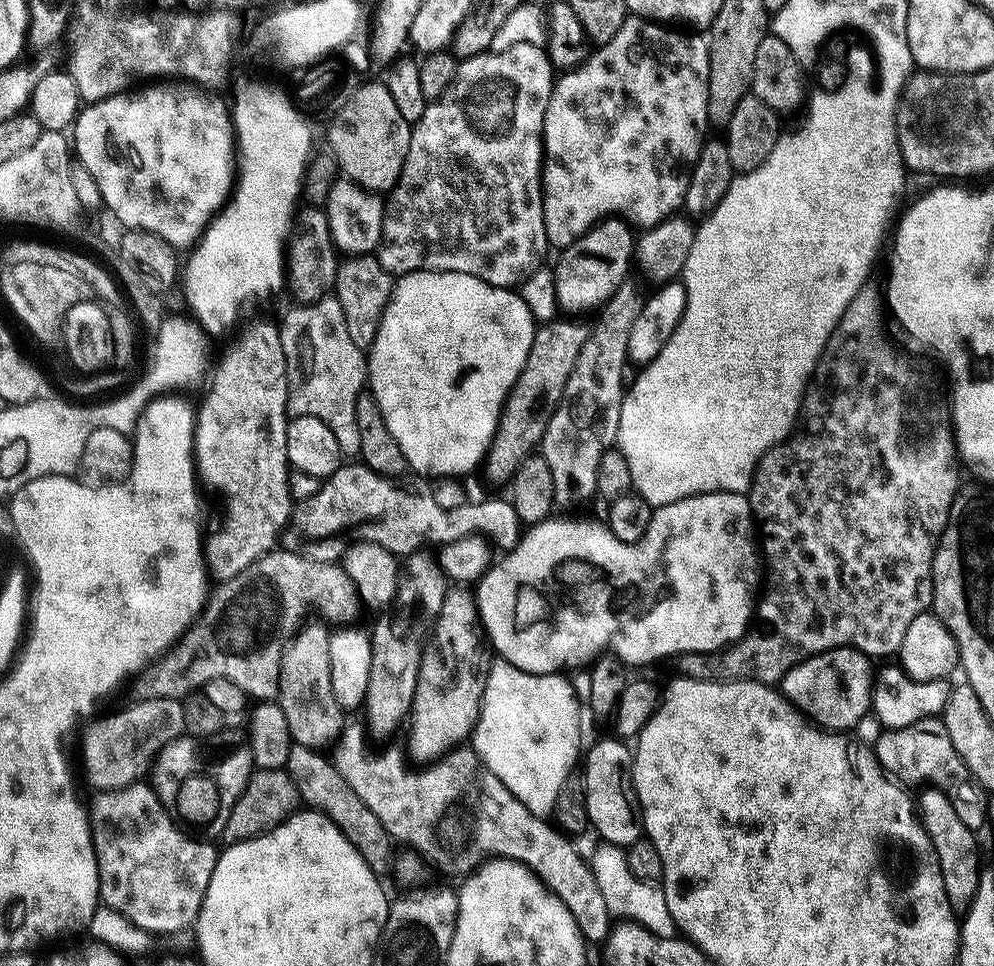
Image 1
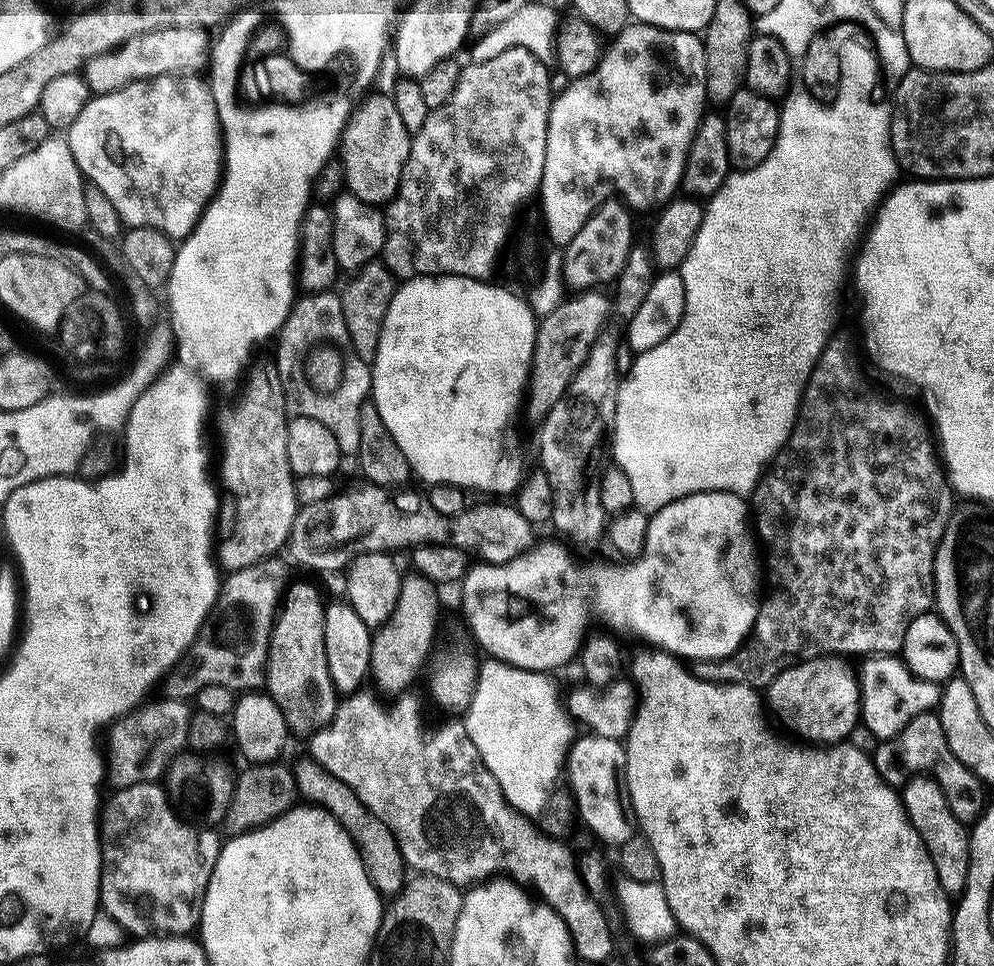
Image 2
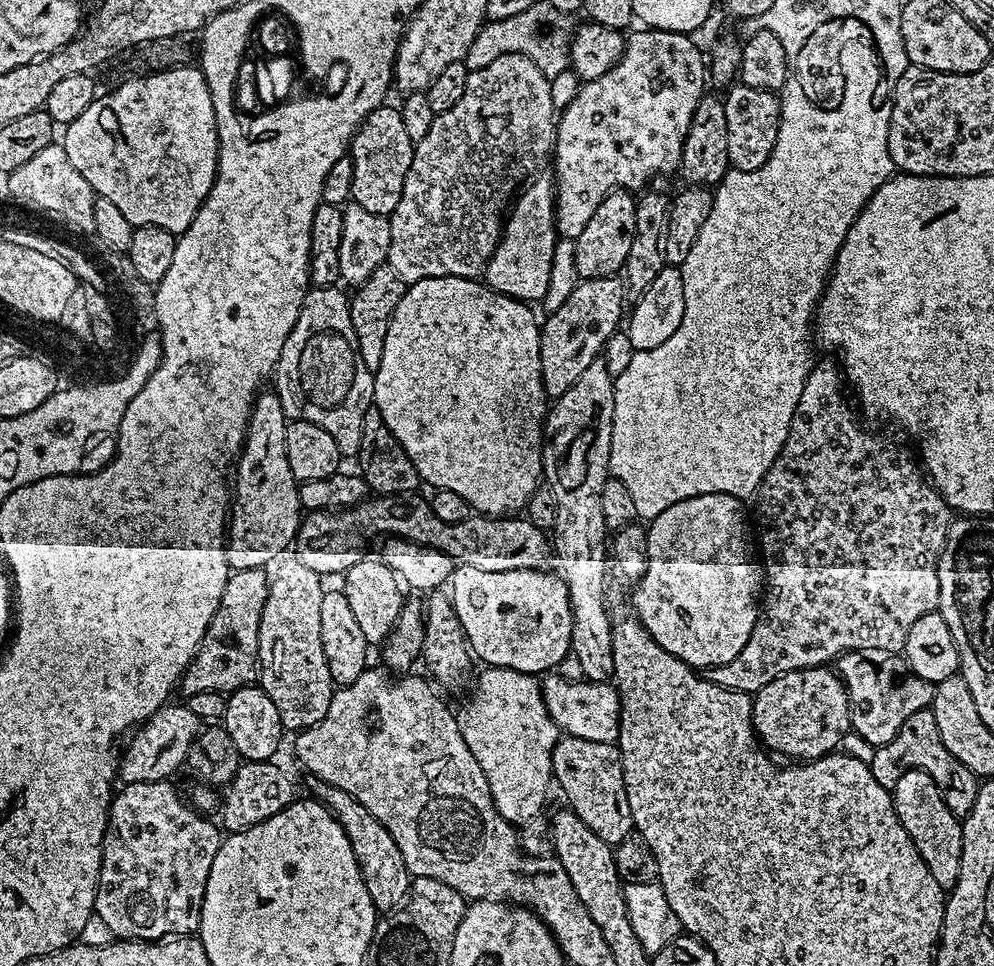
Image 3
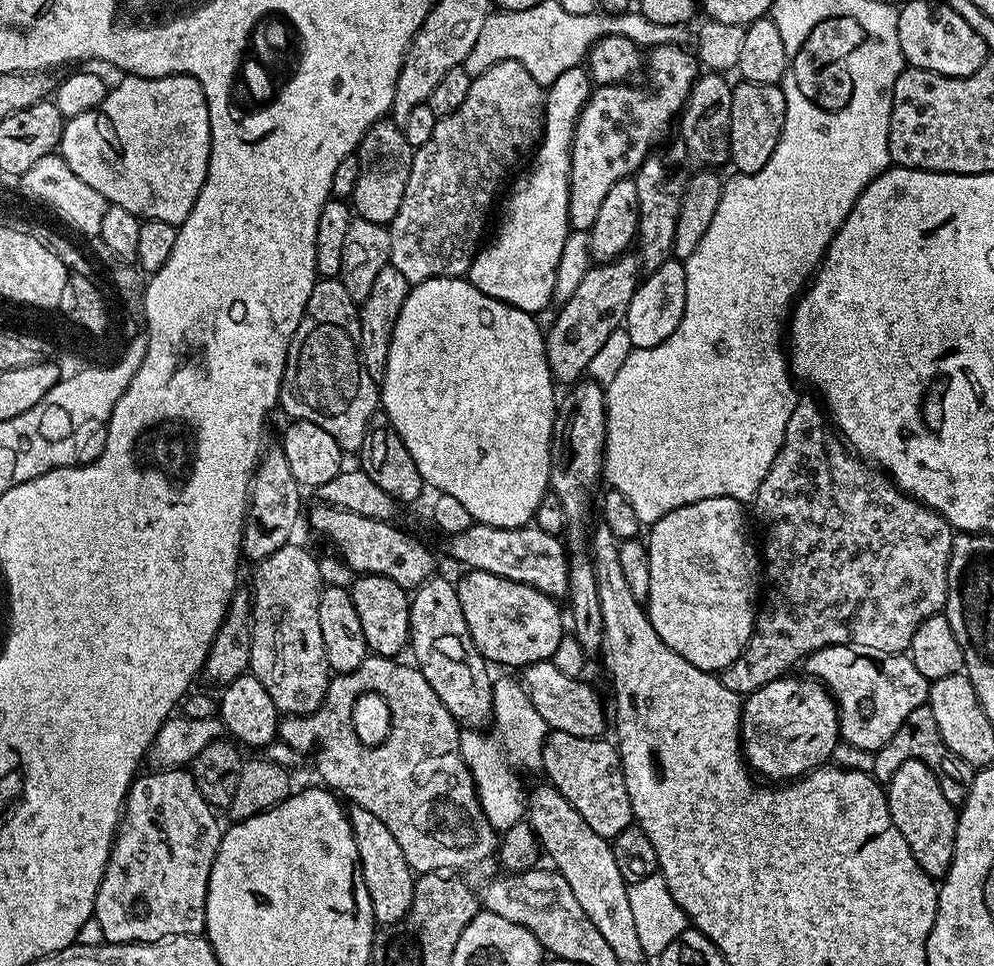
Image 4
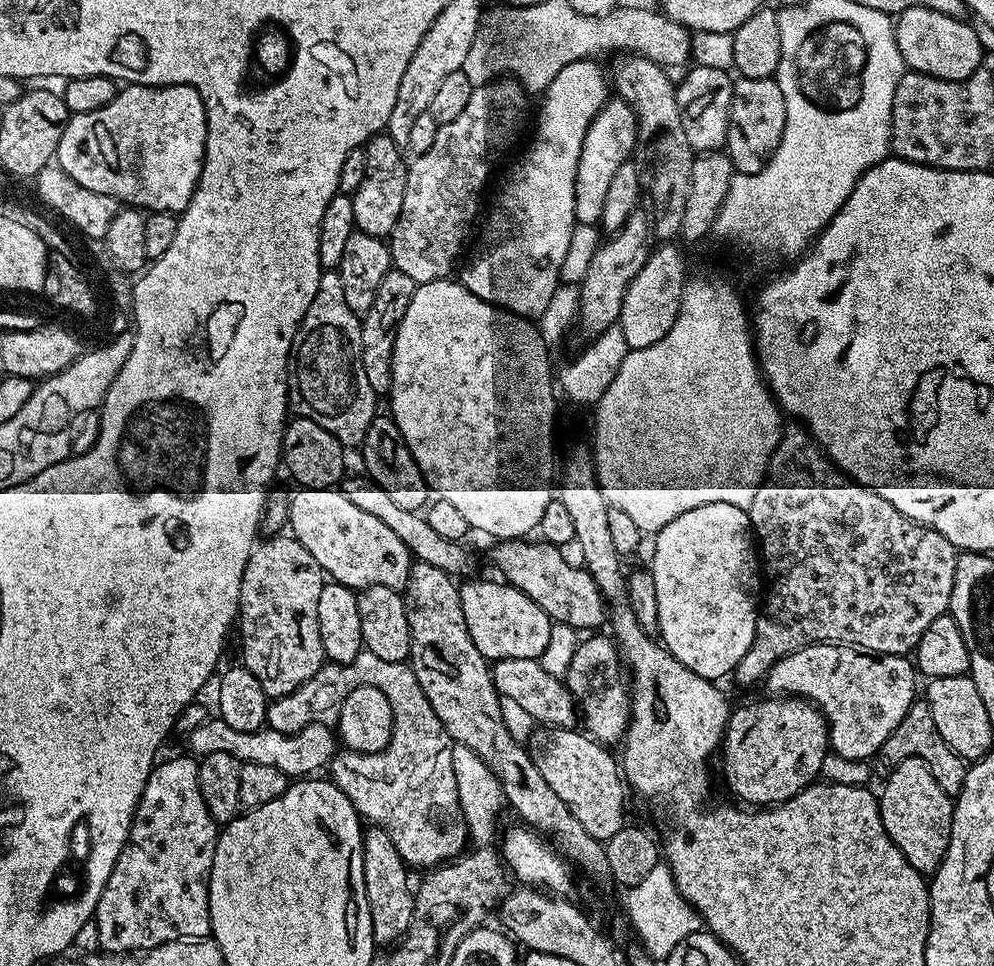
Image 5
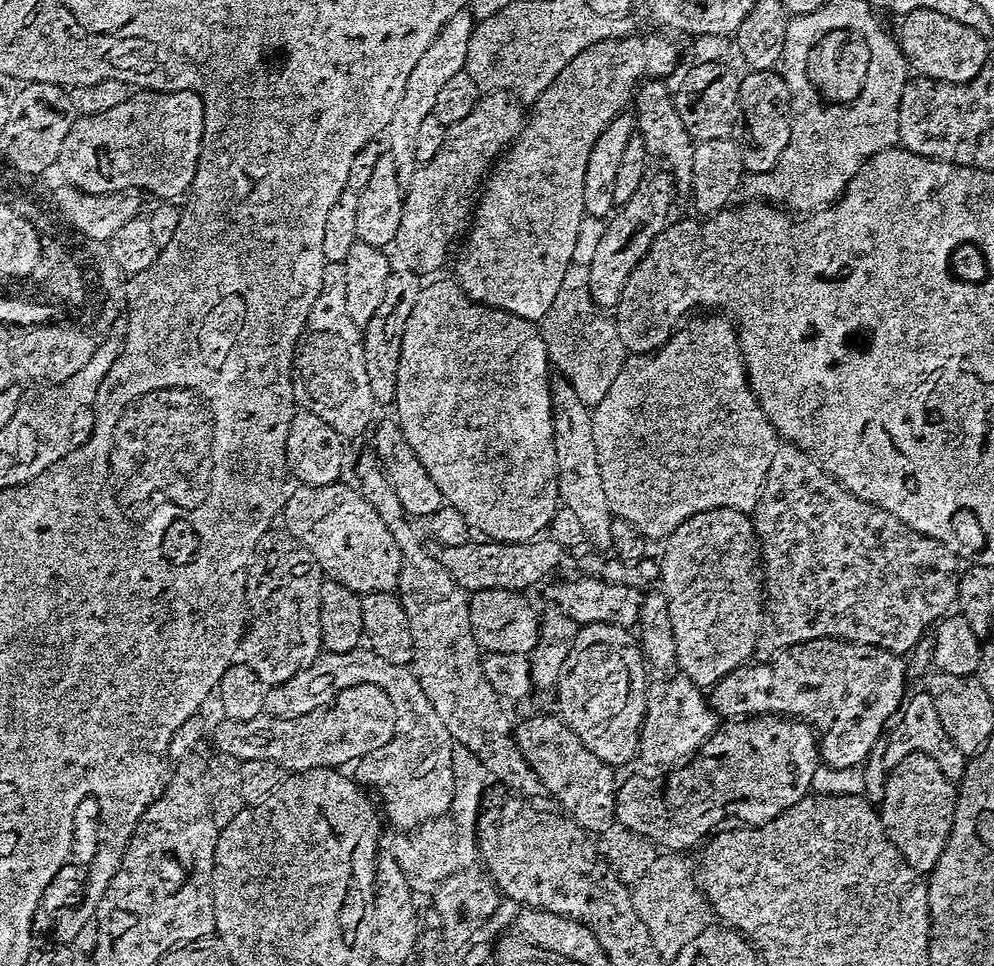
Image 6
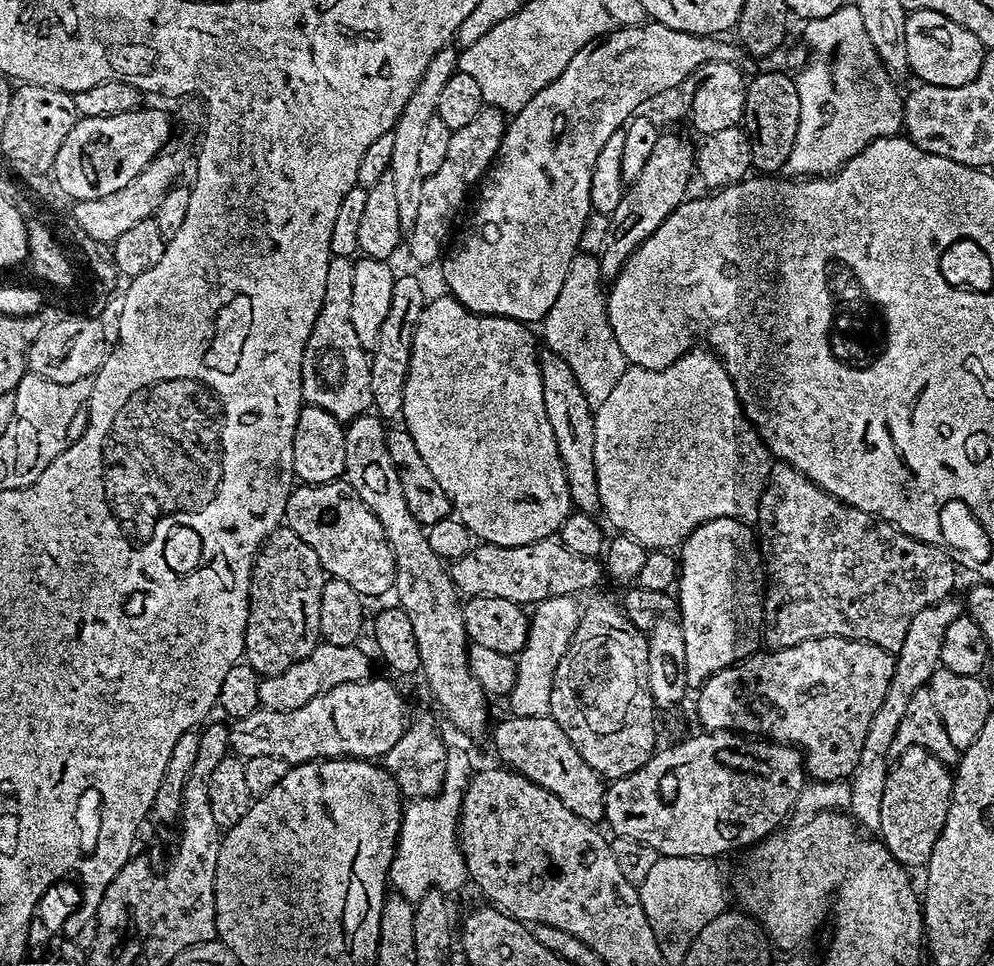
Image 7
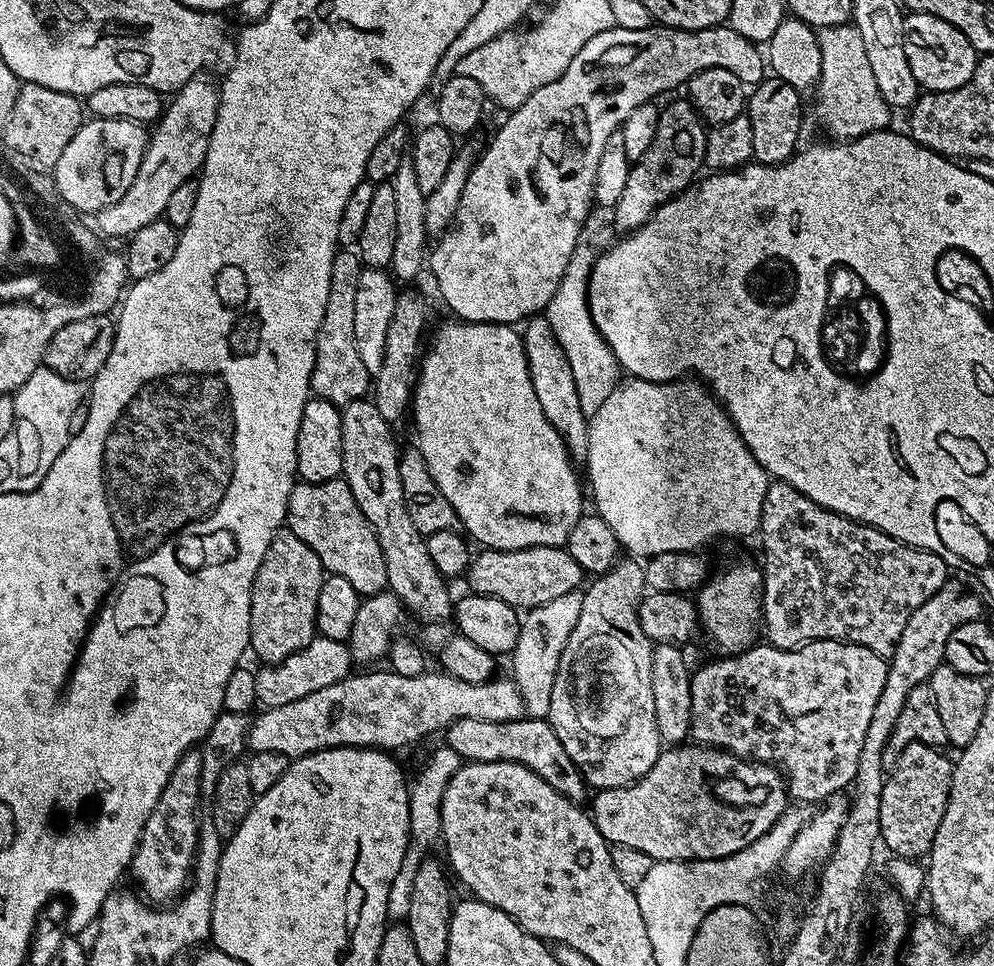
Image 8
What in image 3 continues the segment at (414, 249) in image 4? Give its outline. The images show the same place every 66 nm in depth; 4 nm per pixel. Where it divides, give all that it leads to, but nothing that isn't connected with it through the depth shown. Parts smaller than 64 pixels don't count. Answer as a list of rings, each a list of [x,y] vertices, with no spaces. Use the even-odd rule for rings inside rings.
[[[517,52],[502,54],[498,58],[494,58],[494,62],[469,71],[466,78],[466,88],[462,90],[462,96],[458,98],[458,102],[454,102],[454,106],[450,106],[450,110],[437,112],[430,130],[426,133],[426,138],[415,141],[412,149],[410,170],[406,174],[406,182],[402,186],[402,198],[398,202],[398,206],[393,210],[392,215],[388,217],[390,222],[390,250],[386,262],[394,270],[394,274],[398,274],[398,278],[404,280],[405,285],[416,284],[419,280],[438,278],[439,276],[476,278],[483,273],[489,258],[494,254],[496,244],[500,241],[500,233],[504,227],[506,213],[510,208],[510,201],[517,195],[518,189],[525,181],[537,175],[539,168],[536,167],[547,156],[549,159],[550,153],[553,151],[554,117],[557,112],[556,105],[552,103],[551,79],[544,76],[542,70],[538,70],[538,66],[528,56],[523,56]]]

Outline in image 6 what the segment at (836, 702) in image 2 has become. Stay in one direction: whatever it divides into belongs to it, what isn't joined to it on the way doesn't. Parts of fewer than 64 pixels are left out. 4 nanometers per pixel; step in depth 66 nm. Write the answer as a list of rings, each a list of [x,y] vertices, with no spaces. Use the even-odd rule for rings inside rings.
[[[774,715],[728,718],[691,759],[673,767],[676,769],[665,778],[664,784],[656,776],[628,776],[625,780],[623,777],[616,790],[615,823],[650,838],[657,849],[684,854],[687,848],[699,845],[705,837],[715,833],[723,820],[755,826],[778,818],[778,814],[790,810],[790,806],[812,792],[811,779],[821,763],[818,737],[812,725],[799,718]]]

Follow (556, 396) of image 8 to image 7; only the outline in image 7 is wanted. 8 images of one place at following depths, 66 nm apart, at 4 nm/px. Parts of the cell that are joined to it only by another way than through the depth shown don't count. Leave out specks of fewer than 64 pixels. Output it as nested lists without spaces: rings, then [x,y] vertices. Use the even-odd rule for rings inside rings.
[[[544,350],[539,353],[538,359],[542,380],[542,402],[546,402],[546,418],[550,418],[550,430],[554,430],[554,442],[558,442],[558,454],[562,458],[572,507],[577,512],[599,513],[601,506],[598,498],[598,474],[594,466],[594,409],[586,402],[586,394],[582,394],[582,389],[578,387],[578,378],[574,378],[574,370],[570,370],[566,358],[562,358],[557,352]]]

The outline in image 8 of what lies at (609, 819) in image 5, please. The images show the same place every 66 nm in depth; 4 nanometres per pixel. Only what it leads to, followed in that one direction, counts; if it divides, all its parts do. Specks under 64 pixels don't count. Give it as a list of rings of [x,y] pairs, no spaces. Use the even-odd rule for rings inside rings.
[[[462,718],[452,721],[443,736],[443,743],[450,750],[456,751],[461,761],[498,762],[505,760],[521,764],[534,774],[538,774],[538,778],[550,782],[550,786],[554,786],[554,790],[558,790],[566,799],[573,802],[583,801],[584,792],[586,793],[584,775],[577,770],[574,762],[570,762],[566,750],[562,750],[562,742],[558,742],[558,734],[554,734],[547,719],[521,718],[506,722],[490,722],[478,718]]]

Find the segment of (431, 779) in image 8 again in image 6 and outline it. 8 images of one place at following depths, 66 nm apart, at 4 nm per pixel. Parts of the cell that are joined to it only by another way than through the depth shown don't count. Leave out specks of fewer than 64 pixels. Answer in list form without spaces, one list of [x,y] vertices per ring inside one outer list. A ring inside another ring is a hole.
[[[455,743],[451,750],[451,766],[454,774],[454,794],[448,811],[452,823],[445,826],[443,821],[429,821],[420,825],[412,833],[398,832],[388,851],[401,867],[406,882],[409,883],[413,893],[433,893],[434,889],[448,876],[466,870],[479,863],[479,841],[476,839],[477,814],[480,810],[480,801],[486,791],[488,775],[478,758],[470,750]]]

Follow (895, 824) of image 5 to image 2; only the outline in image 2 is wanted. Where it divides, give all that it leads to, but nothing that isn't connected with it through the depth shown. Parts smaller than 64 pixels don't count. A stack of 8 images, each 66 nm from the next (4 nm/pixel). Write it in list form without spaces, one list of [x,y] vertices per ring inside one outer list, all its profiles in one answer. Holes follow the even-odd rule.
[[[916,774],[911,777],[905,788],[902,788],[904,809],[911,820],[914,830],[918,830],[921,842],[926,846],[930,858],[934,862],[934,870],[938,870],[938,882],[949,897],[959,897],[967,886],[967,874],[970,870],[970,832],[958,818],[954,818],[954,810],[946,802],[942,790],[930,776]]]

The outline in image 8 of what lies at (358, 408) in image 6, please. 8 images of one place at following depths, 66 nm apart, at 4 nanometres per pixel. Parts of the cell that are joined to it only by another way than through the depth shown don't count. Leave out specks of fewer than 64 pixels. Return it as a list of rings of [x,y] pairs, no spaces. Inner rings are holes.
[[[337,251],[330,270],[330,298],[316,335],[311,391],[319,399],[337,406],[367,397],[370,392],[370,373],[366,366],[362,366],[362,358],[358,358],[358,350],[354,346],[354,294],[361,271],[362,261],[355,251]]]

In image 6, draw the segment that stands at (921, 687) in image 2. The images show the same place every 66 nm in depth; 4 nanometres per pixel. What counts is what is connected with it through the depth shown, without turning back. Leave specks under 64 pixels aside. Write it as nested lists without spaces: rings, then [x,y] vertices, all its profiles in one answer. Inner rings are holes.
[[[811,640],[785,648],[771,660],[748,662],[734,669],[712,685],[710,703],[713,712],[720,718],[770,715],[799,718],[812,725],[818,737],[820,759],[823,763],[830,767],[860,766],[867,760],[873,746],[881,743],[890,721],[899,713],[906,699],[904,664],[906,668],[903,655],[885,648],[875,648],[869,644],[850,644],[847,640]]]

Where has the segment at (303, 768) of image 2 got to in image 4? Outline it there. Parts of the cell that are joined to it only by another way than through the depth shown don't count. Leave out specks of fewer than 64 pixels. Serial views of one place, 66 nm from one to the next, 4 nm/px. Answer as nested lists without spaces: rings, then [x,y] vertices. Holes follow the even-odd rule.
[[[352,804],[347,813],[354,842],[358,846],[362,878],[370,894],[373,921],[380,926],[398,924],[410,911],[414,898],[412,867],[406,862],[406,854],[402,854],[402,846],[398,846],[394,834],[390,834],[388,827],[382,823],[382,818],[377,818],[376,815],[370,814],[370,810],[357,804]]]

